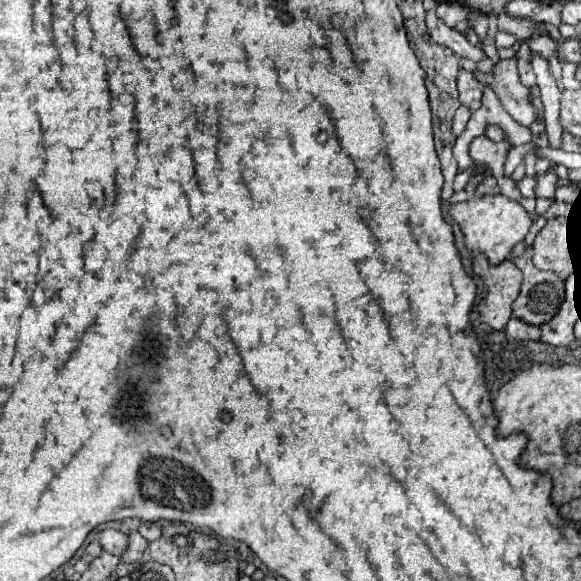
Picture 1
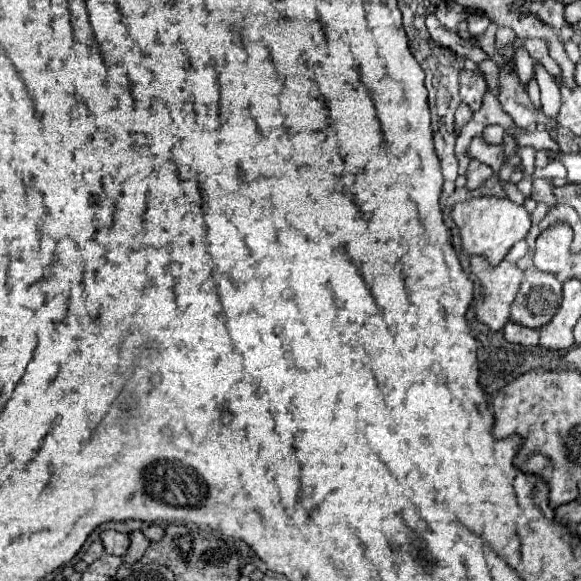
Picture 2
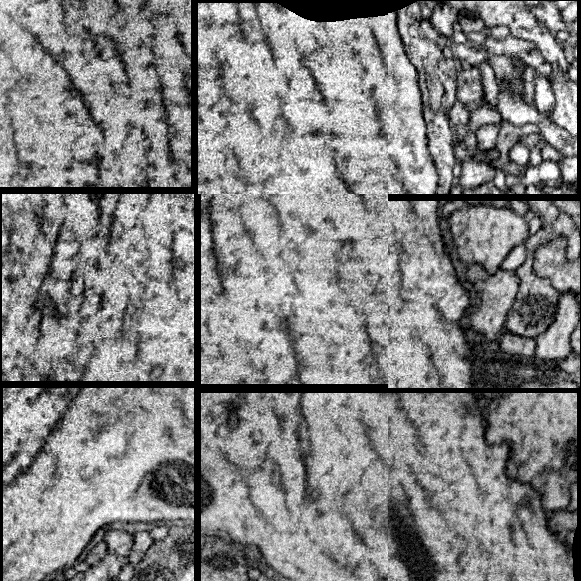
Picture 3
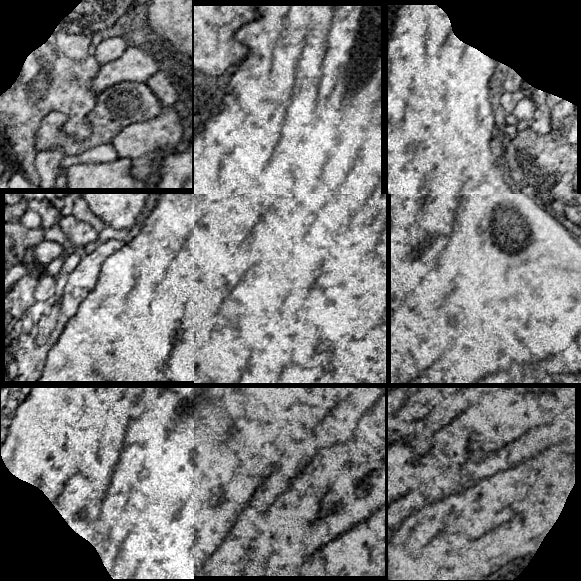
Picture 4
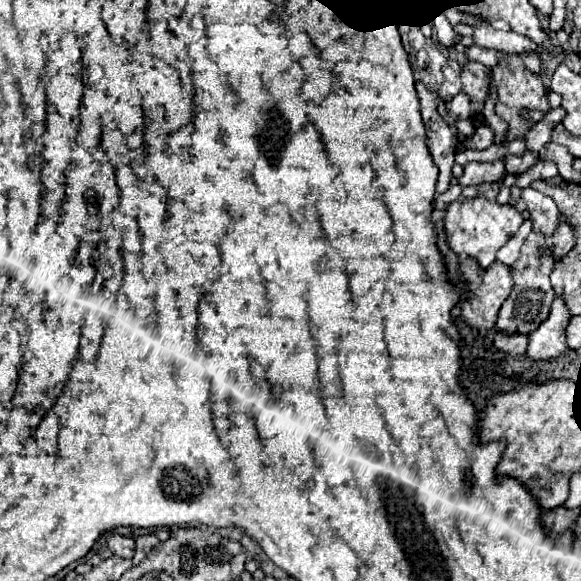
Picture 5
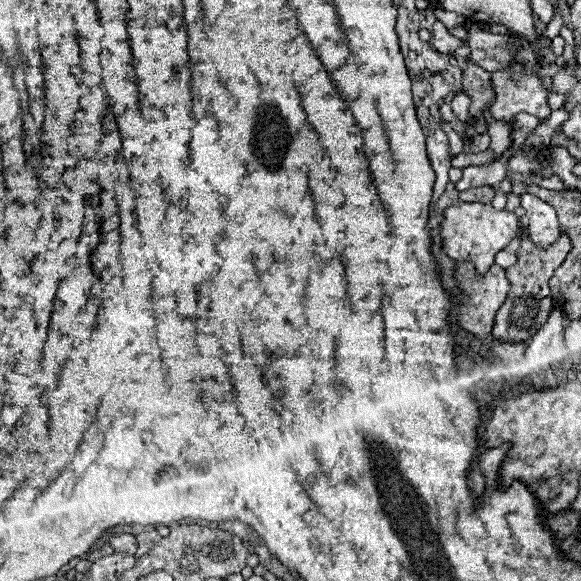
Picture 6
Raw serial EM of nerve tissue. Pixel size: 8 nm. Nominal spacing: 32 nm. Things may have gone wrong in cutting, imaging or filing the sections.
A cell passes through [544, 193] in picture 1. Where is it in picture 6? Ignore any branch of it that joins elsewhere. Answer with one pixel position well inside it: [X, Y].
[544, 229]

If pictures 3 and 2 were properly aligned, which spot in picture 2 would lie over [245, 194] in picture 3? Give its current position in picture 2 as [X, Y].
[239, 198]

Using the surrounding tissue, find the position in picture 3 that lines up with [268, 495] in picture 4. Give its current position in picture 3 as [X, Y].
[153, 121]

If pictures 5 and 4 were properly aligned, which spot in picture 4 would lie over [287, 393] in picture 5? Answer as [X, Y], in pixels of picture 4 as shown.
[362, 212]

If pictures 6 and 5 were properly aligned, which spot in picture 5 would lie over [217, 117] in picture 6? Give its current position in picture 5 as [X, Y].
[218, 113]

